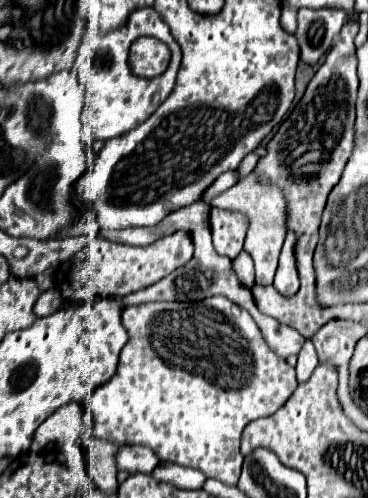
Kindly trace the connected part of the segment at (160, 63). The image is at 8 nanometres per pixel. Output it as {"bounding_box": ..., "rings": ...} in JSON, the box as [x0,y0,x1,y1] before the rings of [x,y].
{"bounding_box":[128,37,170,77],"rings":[[[140,37],[132,43],[128,63],[138,77],[158,77],[170,63],[170,51],[164,43],[152,37]]]}

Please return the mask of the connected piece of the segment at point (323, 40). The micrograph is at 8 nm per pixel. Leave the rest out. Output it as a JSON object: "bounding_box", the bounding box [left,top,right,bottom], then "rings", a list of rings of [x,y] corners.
{"bounding_box":[296,9,344,63],"rings":[[[300,9],[296,39],[302,61],[316,63],[332,47],[332,41],[340,33],[344,21],[344,9]]]}

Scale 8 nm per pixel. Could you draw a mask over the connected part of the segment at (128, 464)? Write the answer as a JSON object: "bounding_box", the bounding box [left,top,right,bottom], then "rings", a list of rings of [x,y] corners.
{"bounding_box":[116,445,160,473],"rings":[[[122,445],[116,455],[118,469],[128,473],[152,473],[160,463],[158,455],[142,445]]]}

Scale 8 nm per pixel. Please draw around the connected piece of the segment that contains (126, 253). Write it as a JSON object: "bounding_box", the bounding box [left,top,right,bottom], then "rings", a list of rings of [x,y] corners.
{"bounding_box":[56,231,194,303],"rings":[[[178,231],[148,247],[132,247],[124,243],[112,243],[108,239],[94,239],[84,249],[80,249],[72,261],[60,265],[56,275],[56,287],[62,293],[64,301],[76,303],[84,301],[86,297],[114,297],[114,295],[130,295],[142,291],[172,271],[186,264],[194,253],[192,239]]]}

